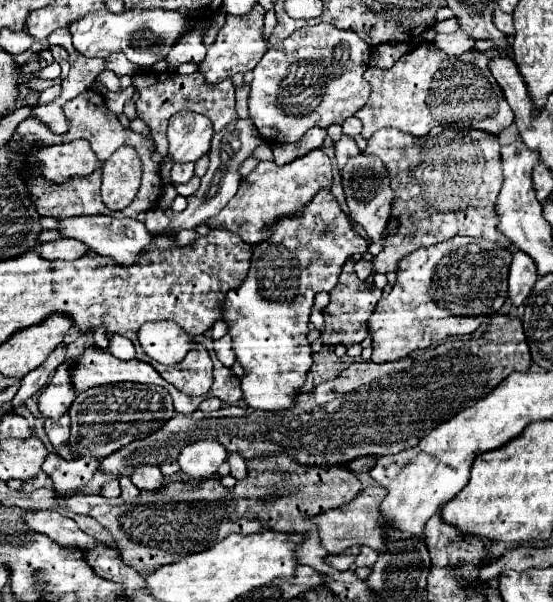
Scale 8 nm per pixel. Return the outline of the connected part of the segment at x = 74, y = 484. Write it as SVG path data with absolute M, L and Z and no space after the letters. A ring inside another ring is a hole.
M49 453L43 463L43 471L51 479L55 477L55 489L61 495L83 487L97 469L99 469L99 461L95 457L79 457L73 461L65 461L59 459L55 453Z

